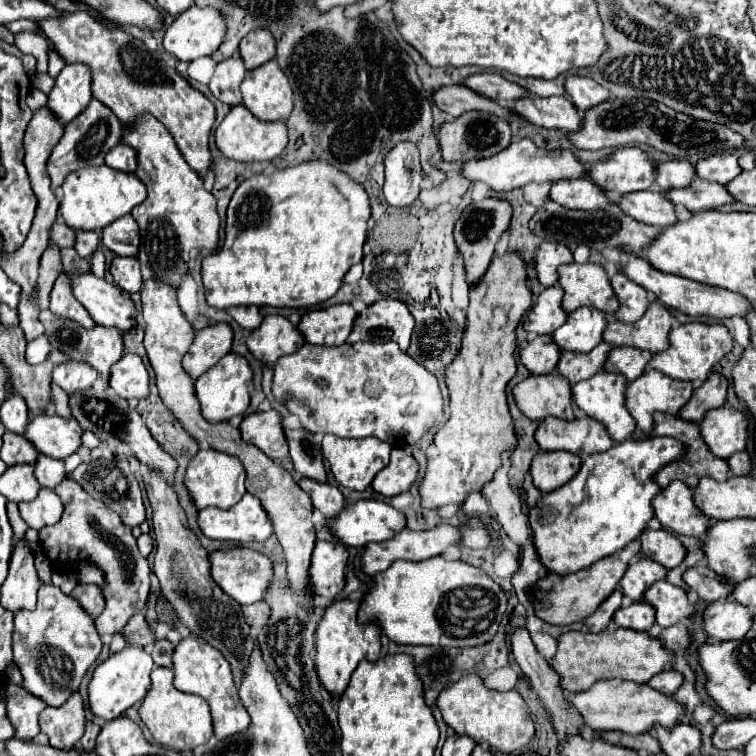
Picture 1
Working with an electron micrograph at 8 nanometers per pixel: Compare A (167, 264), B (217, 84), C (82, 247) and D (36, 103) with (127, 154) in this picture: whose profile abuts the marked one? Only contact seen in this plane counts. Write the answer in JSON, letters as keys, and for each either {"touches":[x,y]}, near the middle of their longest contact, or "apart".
{"A":{"touches":[136,153]},"B":"apart","C":"apart","D":"apart"}

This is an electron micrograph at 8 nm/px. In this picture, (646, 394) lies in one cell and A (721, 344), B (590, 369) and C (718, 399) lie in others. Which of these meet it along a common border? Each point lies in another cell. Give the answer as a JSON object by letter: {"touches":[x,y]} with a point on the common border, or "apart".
{"A":{"touches":[671,376]},"B":"apart","C":{"touches":[688,399]}}

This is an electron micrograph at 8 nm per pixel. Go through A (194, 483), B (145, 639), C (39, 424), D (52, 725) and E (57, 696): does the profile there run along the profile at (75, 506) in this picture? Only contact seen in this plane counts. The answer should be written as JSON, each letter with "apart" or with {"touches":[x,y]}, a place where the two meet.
{"A":"apart","B":{"touches":[130,618]},"C":"apart","D":"apart","E":{"touches":[95,627]}}

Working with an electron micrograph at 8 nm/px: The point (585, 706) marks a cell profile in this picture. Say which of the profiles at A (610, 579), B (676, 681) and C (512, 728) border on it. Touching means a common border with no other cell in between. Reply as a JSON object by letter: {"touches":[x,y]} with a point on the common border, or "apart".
{"A":"apart","B":{"touches":[659,690]},"C":"apart"}

